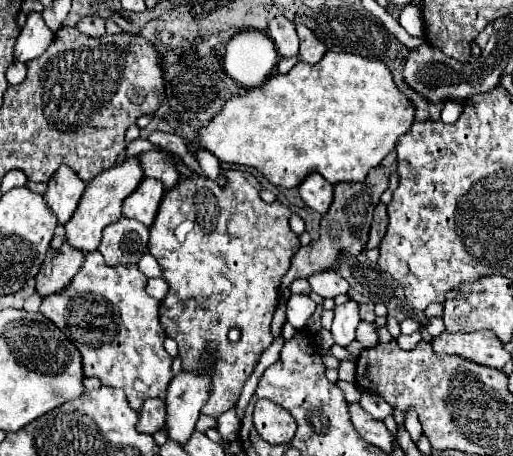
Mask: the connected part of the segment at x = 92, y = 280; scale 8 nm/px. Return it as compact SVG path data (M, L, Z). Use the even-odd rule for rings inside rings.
M93 251L93 253L85 255L85 261L83 261L79 273L73 277L71 285L65 287L65 291L61 291L61 293L45 297L41 303L41 313L47 319L51 319L81 351L85 377L97 377L103 385L123 389L131 409L135 409L135 411L139 411L143 401L149 397L165 399L167 385L173 379L173 373L171 373L171 361L173 359L163 347L165 329L159 321L159 301L149 297L145 287L147 287L147 277L141 275L137 265L109 267L109 265L105 265L103 255L99 251ZM83 299L107 301L107 303L83 303ZM137 383L141 385L141 389L135 387Z

